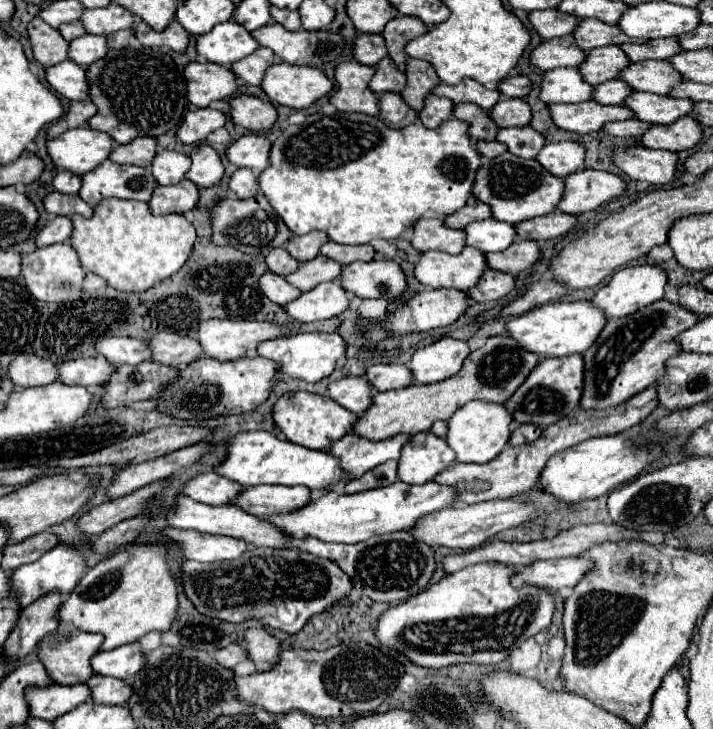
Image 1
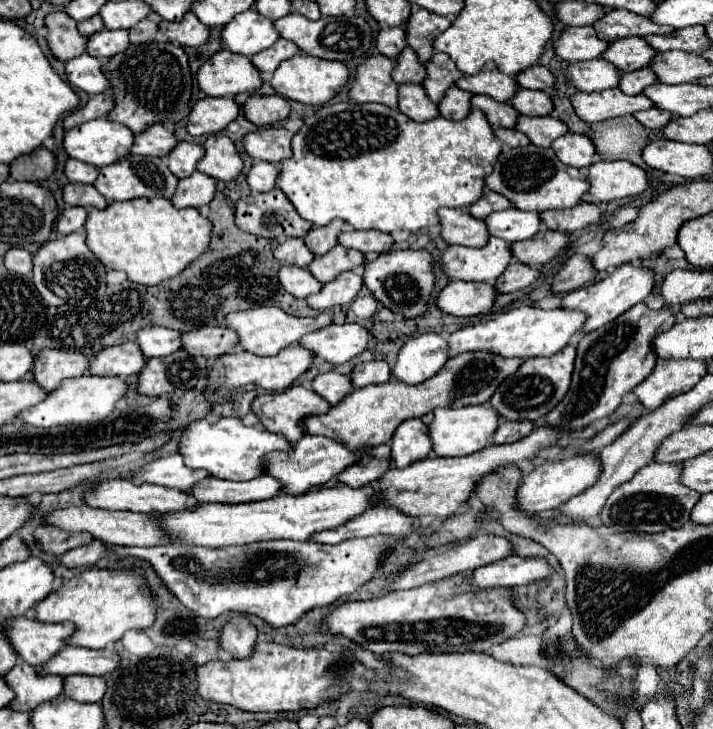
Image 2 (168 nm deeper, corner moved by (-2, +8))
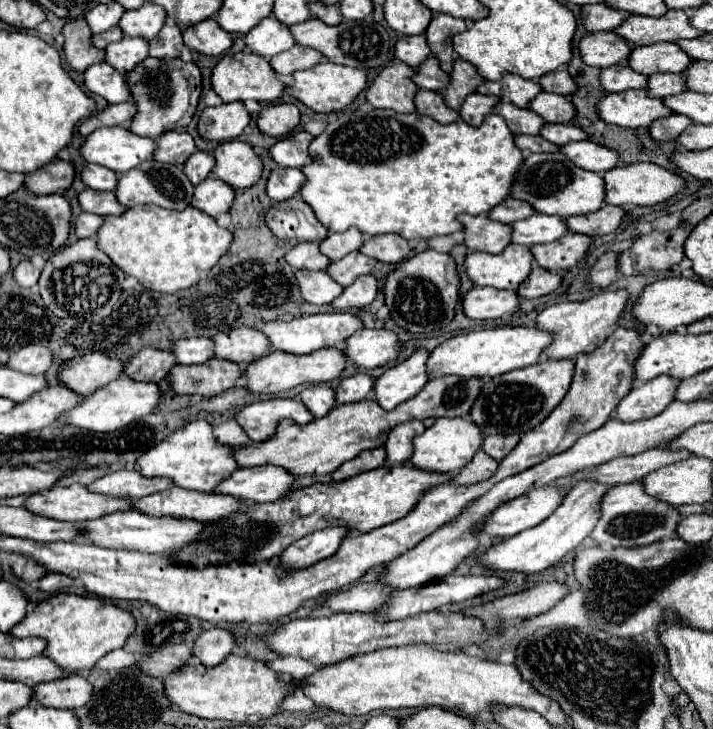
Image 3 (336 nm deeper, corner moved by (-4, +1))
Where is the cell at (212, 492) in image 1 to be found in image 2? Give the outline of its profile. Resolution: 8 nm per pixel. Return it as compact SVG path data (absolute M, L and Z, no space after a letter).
M176 453L166 459L156 459L148 463L144 469L134 473L134 477L144 483L156 483L180 491L190 491L198 481L208 479L210 473L206 473L206 469L190 469L188 465L184 465L184 457Z

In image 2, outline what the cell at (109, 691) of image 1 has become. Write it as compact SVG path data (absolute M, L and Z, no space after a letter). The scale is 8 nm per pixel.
M70 675L64 693L82 703L98 703L106 695L106 679L94 675Z

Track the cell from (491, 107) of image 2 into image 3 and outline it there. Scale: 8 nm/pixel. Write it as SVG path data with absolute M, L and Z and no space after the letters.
M500 102L496 108L494 108L500 116L504 116L506 124L512 128L512 132L516 136L520 134L538 134L542 130L542 126L546 124L536 112L528 110L528 108L518 108L510 102Z

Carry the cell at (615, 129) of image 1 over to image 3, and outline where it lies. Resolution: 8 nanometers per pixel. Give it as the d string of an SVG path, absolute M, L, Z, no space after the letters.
M672 114L666 120L656 120L650 126L650 134L654 140L678 140L678 136L684 132L684 128L688 128L692 124L692 120L688 116L682 114Z

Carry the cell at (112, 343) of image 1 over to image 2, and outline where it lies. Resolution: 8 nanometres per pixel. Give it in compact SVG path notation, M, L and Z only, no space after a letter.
M166 327L140 329L134 335L134 339L140 345L140 351L144 353L146 359L166 357L168 353L174 353L174 351L178 351L182 347L180 333L174 333L172 329L166 329Z

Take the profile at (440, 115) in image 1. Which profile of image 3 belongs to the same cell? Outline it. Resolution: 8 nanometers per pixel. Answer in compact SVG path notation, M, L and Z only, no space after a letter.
M474 92L472 96L468 96L468 100L462 104L460 108L460 116L464 122L468 122L470 126L480 126L484 122L484 118L494 110L494 106L500 102L498 96L486 96L486 94L478 94Z

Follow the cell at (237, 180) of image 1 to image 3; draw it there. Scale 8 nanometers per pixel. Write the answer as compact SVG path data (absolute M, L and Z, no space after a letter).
M276 168L272 170L266 190L274 202L284 202L294 196L300 196L300 188L304 186L306 176L300 168Z

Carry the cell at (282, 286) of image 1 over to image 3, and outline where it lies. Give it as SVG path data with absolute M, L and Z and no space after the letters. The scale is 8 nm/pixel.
M298 270L296 278L304 300L312 304L330 304L344 292L344 286L332 280L326 270Z

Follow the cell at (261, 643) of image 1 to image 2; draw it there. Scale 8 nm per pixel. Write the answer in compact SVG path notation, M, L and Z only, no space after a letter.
M244 615L232 617L220 631L220 645L234 659L250 657L254 653L256 643L258 643L258 629Z

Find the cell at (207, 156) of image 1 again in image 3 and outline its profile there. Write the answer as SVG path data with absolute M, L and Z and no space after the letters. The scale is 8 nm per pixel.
M242 140L222 142L214 150L214 156L216 168L212 170L212 174L230 184L232 188L250 188L262 176L264 162L248 142Z

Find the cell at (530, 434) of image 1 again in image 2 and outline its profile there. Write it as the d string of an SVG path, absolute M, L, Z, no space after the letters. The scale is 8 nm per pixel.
M504 421L494 435L494 443L514 443L526 437L532 429L534 425L530 421Z

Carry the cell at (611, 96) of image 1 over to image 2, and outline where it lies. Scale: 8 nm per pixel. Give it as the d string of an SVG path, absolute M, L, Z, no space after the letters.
M644 67L644 69L638 69L638 71L630 71L630 73L622 73L620 77L620 83L618 83L618 89L626 95L638 95L642 93L644 87L652 85L656 81L654 73L650 67Z

